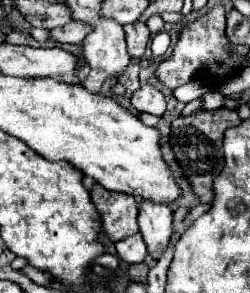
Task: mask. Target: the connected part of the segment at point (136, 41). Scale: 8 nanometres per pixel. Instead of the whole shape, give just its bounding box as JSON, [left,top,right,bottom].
[125,24,151,60]

